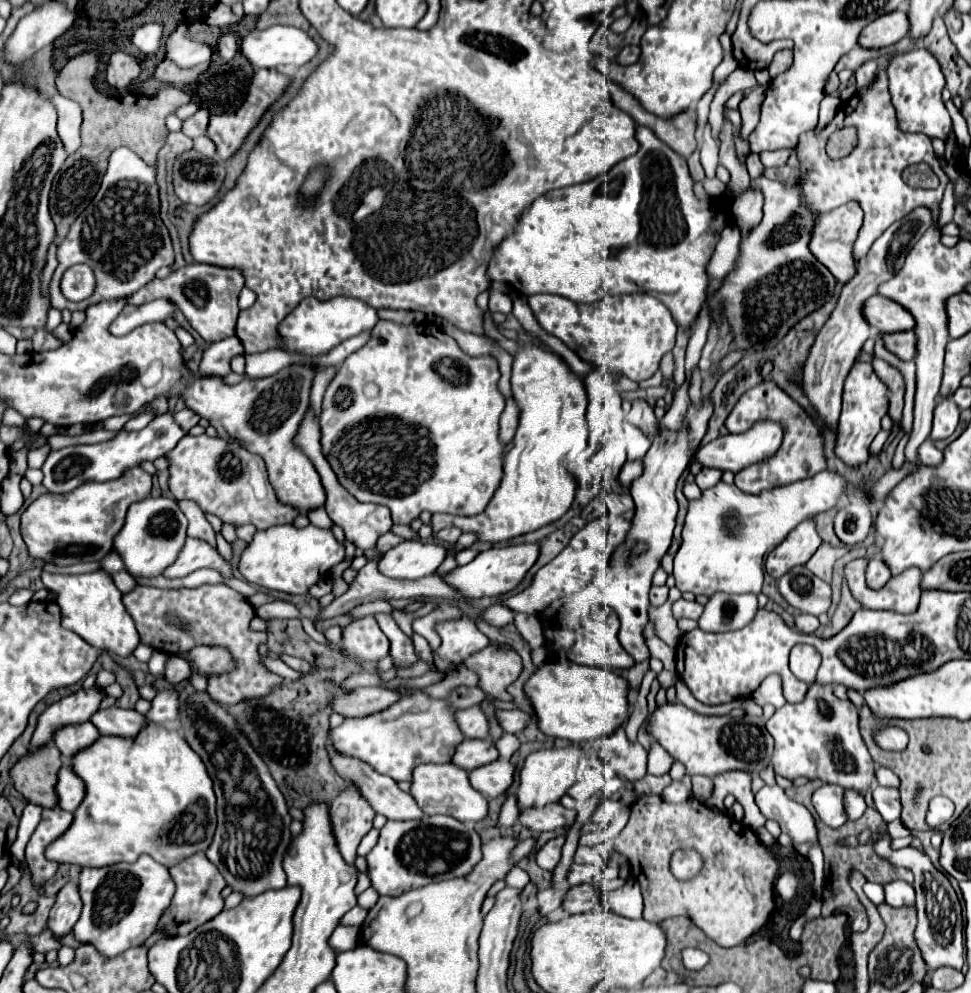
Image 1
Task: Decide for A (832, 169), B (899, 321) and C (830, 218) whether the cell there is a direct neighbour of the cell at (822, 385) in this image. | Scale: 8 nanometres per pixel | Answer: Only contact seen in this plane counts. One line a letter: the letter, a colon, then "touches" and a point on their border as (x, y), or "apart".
A: touches (895, 221)
B: touches (864, 314)
C: touches (853, 273)

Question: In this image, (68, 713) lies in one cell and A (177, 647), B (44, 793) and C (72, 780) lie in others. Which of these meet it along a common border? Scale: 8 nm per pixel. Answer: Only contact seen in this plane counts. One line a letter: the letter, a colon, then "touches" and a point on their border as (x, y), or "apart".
A: apart
B: touches (41, 747)
C: apart

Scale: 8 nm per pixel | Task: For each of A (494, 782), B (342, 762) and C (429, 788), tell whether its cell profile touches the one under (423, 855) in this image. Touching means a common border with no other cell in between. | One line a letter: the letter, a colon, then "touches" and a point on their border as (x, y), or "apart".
A: apart
B: touches (405, 820)
C: touches (451, 816)

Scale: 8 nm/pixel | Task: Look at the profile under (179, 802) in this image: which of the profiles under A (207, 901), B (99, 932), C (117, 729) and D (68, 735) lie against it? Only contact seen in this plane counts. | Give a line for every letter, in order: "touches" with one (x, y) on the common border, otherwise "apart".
A: touches (186, 857)
B: touches (129, 862)
C: touches (127, 737)
D: touches (86, 747)

